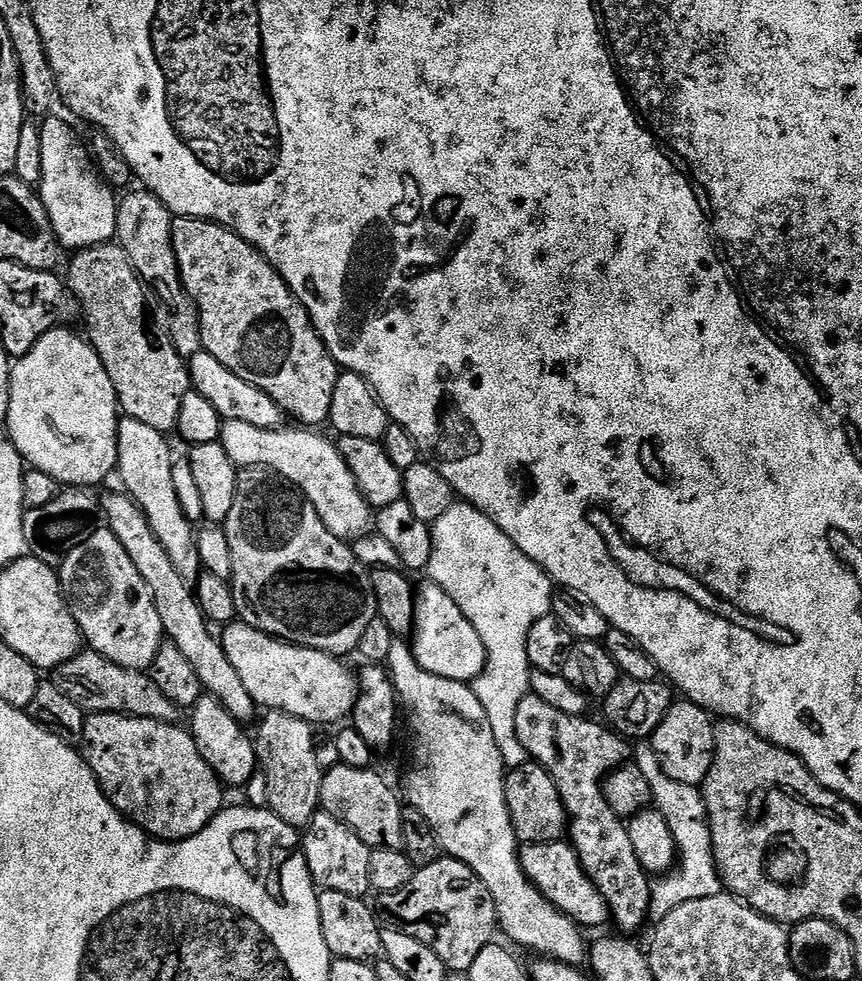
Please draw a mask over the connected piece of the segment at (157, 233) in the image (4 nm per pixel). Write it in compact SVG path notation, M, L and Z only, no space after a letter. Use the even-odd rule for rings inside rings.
M139 190L129 191L128 197L121 199L116 206L115 243L130 258L134 270L141 280L164 303L168 316L172 319L170 339L178 354L190 358L202 351L202 330L200 329L200 312L196 303L188 296L178 270L178 258L172 245L172 211L166 207L152 192Z

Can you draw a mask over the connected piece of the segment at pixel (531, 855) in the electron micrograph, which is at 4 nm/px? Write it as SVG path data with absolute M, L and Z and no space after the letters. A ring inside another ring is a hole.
M567 841L526 844L519 847L520 865L540 893L560 912L566 913L583 929L594 928L608 922L608 904L597 886L585 873L575 848Z

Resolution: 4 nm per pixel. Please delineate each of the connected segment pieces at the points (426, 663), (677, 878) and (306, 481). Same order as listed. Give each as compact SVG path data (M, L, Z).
M426 580L425 583L420 587L417 587L417 595L415 602L415 618L413 620L413 631L412 631L412 639L414 638L414 642L411 643L411 650L413 654L415 654L415 660L418 662L420 666L427 673L438 674L439 677L450 678L452 681L462 681L464 683L474 682L477 677L480 676L482 670L485 668L486 664L486 652L485 646L482 645L481 636L478 634L477 630L474 628L473 624L470 622L468 618L463 614L461 608L458 606L456 602L440 586L431 580Z
M640 742L635 745L634 763L640 767L642 774L646 774L650 782L655 807L670 822L670 830L674 834L678 853L676 867L671 872L661 875L653 883L651 915L662 918L670 914L670 910L686 902L721 895L722 885L720 875L716 872L716 863L712 853L712 835L708 825L708 811L704 805L703 791L691 784L679 784L671 780L664 772L656 753L647 743Z
M224 420L218 442L237 469L267 466L273 472L279 472L289 484L299 489L304 499L316 507L330 534L339 540L352 542L363 537L373 523L374 512L354 482L354 474L350 474L339 447L333 441L331 444L326 437L319 436L316 433L319 431L288 427L259 428L250 426L250 422Z

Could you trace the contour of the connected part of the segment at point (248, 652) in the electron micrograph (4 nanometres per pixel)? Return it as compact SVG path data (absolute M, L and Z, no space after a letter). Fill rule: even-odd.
M233 622L223 632L224 653L230 658L234 670L238 670L238 678L242 678L246 690L250 690L250 698L254 698L261 709L285 712L313 726L339 725L343 716L344 719L351 717L356 706L358 684L348 673L343 659L278 640L243 622Z

